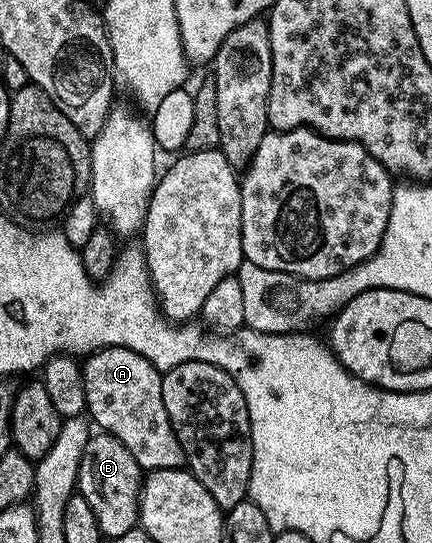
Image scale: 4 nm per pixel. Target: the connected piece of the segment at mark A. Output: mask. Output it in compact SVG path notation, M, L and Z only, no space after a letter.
M106 346L104 350L94 350L84 359L81 375L85 381L85 404L87 414L95 423L98 431L118 438L135 456L142 471L151 470L180 470L185 466L185 453L171 428L171 420L167 416L167 408L163 408L163 388L161 387L162 371L156 370L139 352L129 350L125 346Z

